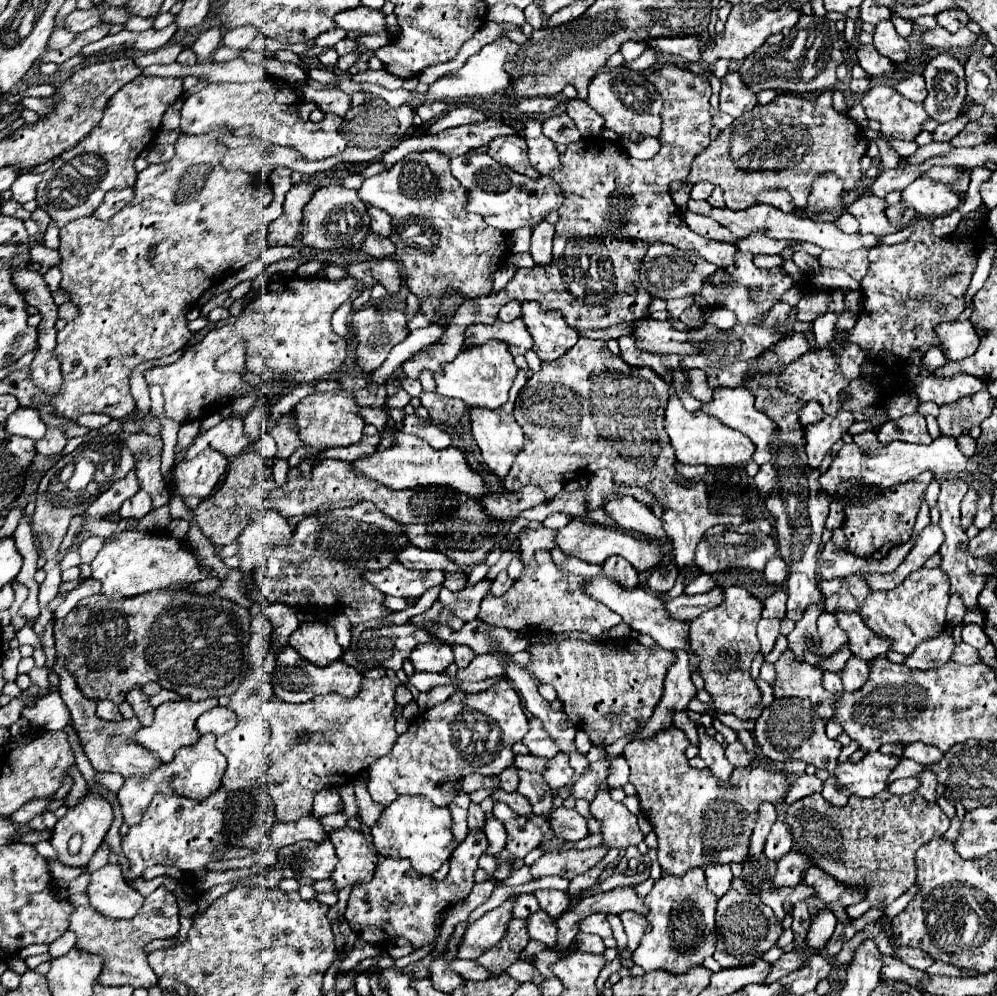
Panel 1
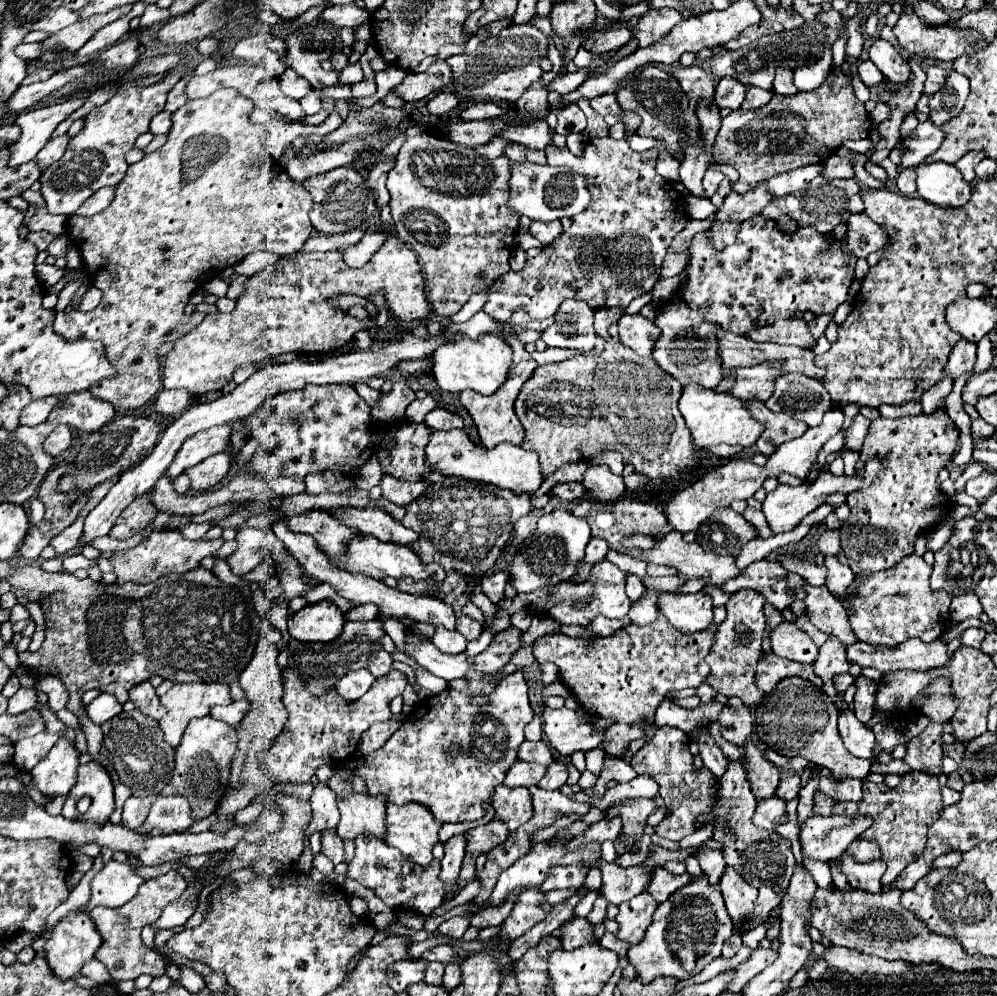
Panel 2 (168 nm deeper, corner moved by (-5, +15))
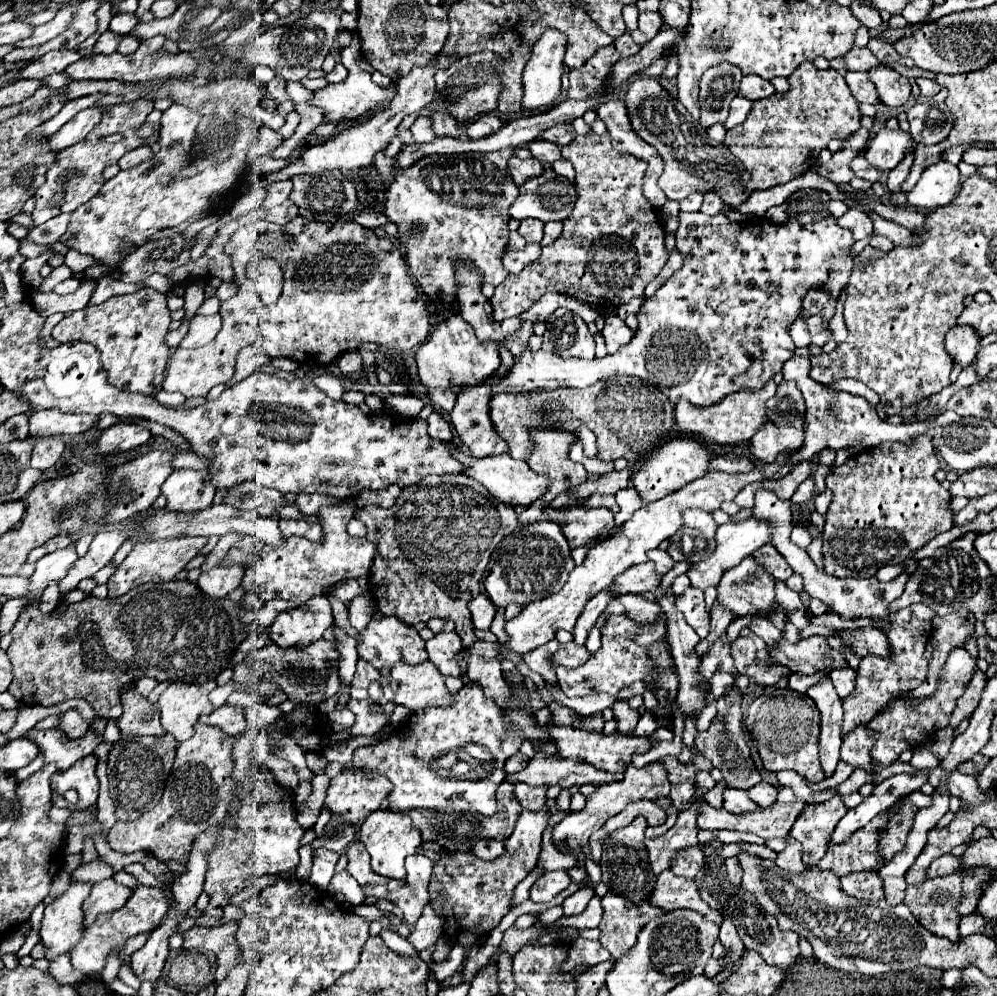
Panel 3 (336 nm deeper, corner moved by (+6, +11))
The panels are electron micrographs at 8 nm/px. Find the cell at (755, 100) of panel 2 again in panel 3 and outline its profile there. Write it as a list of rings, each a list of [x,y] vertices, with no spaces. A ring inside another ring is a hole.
[[[735,97],[735,99],[731,101],[729,117],[727,117],[727,121],[723,123],[723,127],[725,127],[725,129],[731,129],[731,127],[739,125],[741,121],[745,121],[745,117],[747,117],[751,105],[753,105],[753,103],[751,103],[749,99],[745,99],[745,97]]]

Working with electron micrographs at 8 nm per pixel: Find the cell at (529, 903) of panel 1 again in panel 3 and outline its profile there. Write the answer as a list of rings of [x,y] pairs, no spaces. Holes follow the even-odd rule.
[[[583,887],[583,889],[579,889],[577,893],[573,893],[571,897],[567,897],[565,901],[563,901],[563,911],[565,911],[565,915],[579,915],[579,913],[583,913],[585,911],[585,907],[587,907],[587,903],[589,903],[589,899],[595,895],[595,891],[591,889],[591,887]]]

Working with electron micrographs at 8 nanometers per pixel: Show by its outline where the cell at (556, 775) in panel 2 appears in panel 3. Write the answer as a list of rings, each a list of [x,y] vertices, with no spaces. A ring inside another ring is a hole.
[[[517,783],[513,795],[517,797],[517,801],[521,803],[523,809],[537,811],[537,809],[543,809],[543,805],[545,805],[545,791],[547,791],[547,787],[529,787],[525,783]]]

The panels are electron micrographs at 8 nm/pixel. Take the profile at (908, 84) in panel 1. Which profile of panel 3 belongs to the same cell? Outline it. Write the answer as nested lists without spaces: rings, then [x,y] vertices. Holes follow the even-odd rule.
[[[921,77],[921,79],[915,79],[915,83],[919,85],[923,97],[931,97],[931,95],[937,95],[941,91],[941,87],[937,85],[937,81],[931,81],[931,79],[923,79]]]

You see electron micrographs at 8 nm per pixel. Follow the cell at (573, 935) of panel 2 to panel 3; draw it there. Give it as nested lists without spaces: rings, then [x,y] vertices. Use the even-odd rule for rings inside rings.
[[[577,939],[577,943],[571,945],[569,957],[561,969],[565,973],[573,973],[573,969],[577,969],[577,965],[585,965],[585,971],[587,971],[587,969],[591,969],[607,959],[609,959],[609,953],[599,945],[599,941]]]

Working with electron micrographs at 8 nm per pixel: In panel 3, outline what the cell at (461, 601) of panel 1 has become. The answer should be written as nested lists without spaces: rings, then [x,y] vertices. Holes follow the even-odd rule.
[[[533,429],[533,441],[535,441],[535,451],[533,455],[529,455],[525,461],[529,463],[529,467],[535,471],[535,473],[545,473],[553,479],[553,487],[549,489],[549,493],[539,499],[537,503],[533,503],[527,511],[523,511],[519,515],[519,523],[531,523],[531,521],[539,521],[543,519],[543,513],[541,513],[541,507],[539,505],[545,505],[547,501],[555,499],[555,495],[567,491],[569,487],[575,487],[575,485],[581,485],[583,481],[587,481],[587,471],[583,465],[579,463],[573,463],[568,457],[568,452],[571,443],[577,441],[577,433],[569,433],[569,431],[557,431],[557,429]]]

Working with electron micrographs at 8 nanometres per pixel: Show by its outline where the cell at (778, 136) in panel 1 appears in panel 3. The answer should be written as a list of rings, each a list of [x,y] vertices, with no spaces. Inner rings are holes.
[[[805,61],[789,75],[789,85],[787,93],[755,101],[747,119],[727,131],[725,145],[751,173],[747,189],[769,189],[811,171],[831,139],[847,139],[861,127],[859,103],[835,69],[819,71]]]

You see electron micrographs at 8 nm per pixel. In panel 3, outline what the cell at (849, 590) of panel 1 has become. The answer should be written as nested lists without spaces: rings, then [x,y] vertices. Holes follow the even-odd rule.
[[[771,543],[763,545],[761,549],[757,549],[757,553],[753,553],[753,557],[755,557],[755,561],[759,565],[763,565],[779,581],[785,581],[785,579],[789,579],[789,575],[793,575],[793,569],[789,569],[789,565],[783,561],[781,553],[777,553],[771,547]]]

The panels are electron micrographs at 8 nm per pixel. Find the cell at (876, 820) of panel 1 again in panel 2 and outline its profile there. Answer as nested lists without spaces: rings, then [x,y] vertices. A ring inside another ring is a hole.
[[[912,771],[904,777],[904,781],[896,789],[890,789],[884,783],[862,781],[862,791],[864,791],[862,801],[844,801],[844,803],[828,801],[828,797],[824,797],[824,793],[816,791],[812,815],[870,817],[874,823],[870,825],[870,829],[866,829],[860,835],[860,839],[876,841],[876,845],[880,847],[880,859],[886,861],[886,865],[888,865],[882,881],[884,881],[884,885],[890,885],[904,871],[904,867],[908,863],[916,861],[916,857],[920,857],[920,853],[924,853],[924,845],[928,841],[928,837],[926,837],[928,829],[930,829],[932,821],[936,821],[936,817],[940,817],[940,813],[944,809],[942,799],[940,799],[940,783],[938,783],[936,775]]]

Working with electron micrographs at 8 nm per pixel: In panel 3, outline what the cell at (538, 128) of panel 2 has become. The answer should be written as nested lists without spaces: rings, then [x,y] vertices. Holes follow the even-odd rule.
[[[543,139],[531,141],[531,143],[529,143],[529,149],[531,149],[533,157],[539,159],[539,161],[549,161],[549,163],[553,163],[553,161],[563,159],[563,157],[561,157],[561,149],[559,149],[555,143],[549,143],[549,141],[543,141]]]

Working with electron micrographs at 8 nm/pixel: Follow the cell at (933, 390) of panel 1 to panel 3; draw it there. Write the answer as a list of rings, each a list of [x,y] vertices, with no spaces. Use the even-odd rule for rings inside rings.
[[[955,325],[945,335],[945,345],[961,367],[967,367],[973,363],[977,351],[979,351],[979,341],[981,341],[981,337],[977,337],[977,333],[973,333],[973,329],[969,329],[969,325]]]

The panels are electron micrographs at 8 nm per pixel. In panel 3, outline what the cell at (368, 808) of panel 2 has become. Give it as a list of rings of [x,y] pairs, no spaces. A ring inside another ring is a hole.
[[[345,767],[343,773],[339,773],[337,777],[331,779],[325,803],[329,805],[333,815],[343,815],[345,821],[361,823],[369,813],[379,809],[381,801],[389,795],[389,789],[393,789],[393,787],[389,785],[387,777],[365,777],[365,773],[357,773],[357,769],[353,769],[353,767]]]

